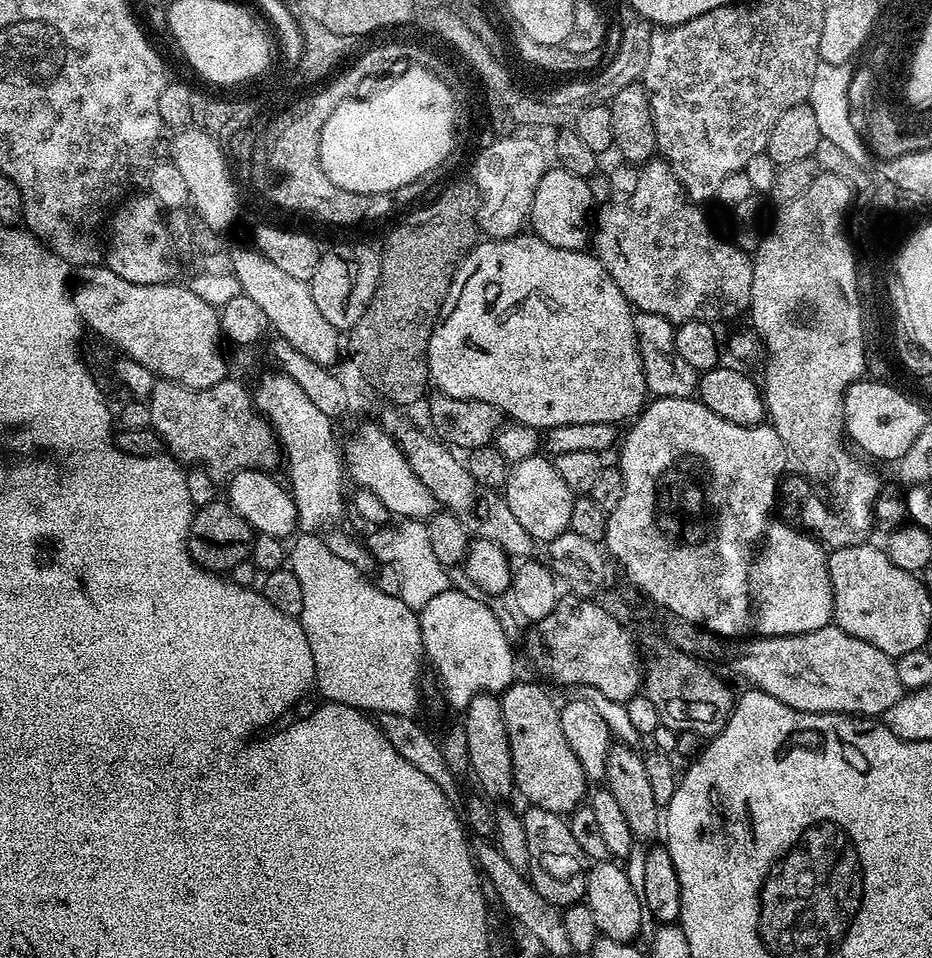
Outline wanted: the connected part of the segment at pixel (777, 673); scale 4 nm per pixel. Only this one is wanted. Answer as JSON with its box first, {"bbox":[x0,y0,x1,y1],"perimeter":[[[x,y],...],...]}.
{"bbox":[732,626,906,718],"perimeter":[[[829,626],[827,628],[819,628],[813,632],[806,634],[794,634],[793,636],[756,636],[755,638],[744,638],[732,648],[732,668],[738,672],[742,679],[749,680],[753,689],[770,694],[774,698],[778,698],[778,702],[782,702],[786,706],[790,706],[799,712],[839,712],[841,714],[851,714],[861,718],[880,718],[883,717],[886,710],[890,710],[890,706],[894,706],[894,702],[898,702],[906,694],[902,682],[898,680],[898,670],[893,657],[887,656],[882,650],[878,650],[878,646],[870,646],[870,642],[862,642],[858,638],[854,638],[850,634],[843,632],[838,626]]]}

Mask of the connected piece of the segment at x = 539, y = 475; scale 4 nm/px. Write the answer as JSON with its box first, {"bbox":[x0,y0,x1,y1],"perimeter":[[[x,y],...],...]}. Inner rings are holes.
{"bbox":[502,454,574,542],"perimeter":[[[537,454],[511,465],[502,495],[514,518],[518,518],[519,524],[531,534],[533,541],[547,542],[569,531],[574,494],[558,475],[558,470],[554,470],[552,460],[547,455]]]}

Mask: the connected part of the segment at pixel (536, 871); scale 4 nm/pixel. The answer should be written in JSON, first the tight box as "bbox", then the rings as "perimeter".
{"bbox":[522,806,590,906],"perimeter":[[[531,806],[525,809],[522,819],[526,830],[526,846],[530,846],[530,866],[527,875],[534,890],[557,906],[569,906],[583,901],[588,885],[590,861],[582,846],[574,842],[574,834],[570,834],[568,820],[559,812]]]}

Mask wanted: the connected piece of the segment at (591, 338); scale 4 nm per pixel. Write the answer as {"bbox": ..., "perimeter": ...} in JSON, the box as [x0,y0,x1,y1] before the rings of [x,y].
{"bbox":[428,234,650,430],"perimeter":[[[521,234],[509,240],[485,239],[464,257],[460,269],[454,274],[450,290],[442,302],[438,322],[432,331],[428,347],[428,371],[430,380],[439,391],[463,400],[481,400],[498,406],[505,417],[515,423],[525,424],[537,430],[547,430],[572,423],[628,422],[643,409],[650,393],[646,386],[646,374],[642,370],[642,354],[638,350],[638,338],[634,334],[634,309],[618,290],[618,282],[610,278],[606,266],[591,251],[575,252],[550,246],[541,236]]]}

